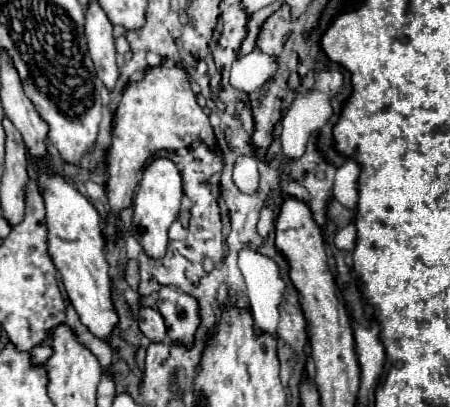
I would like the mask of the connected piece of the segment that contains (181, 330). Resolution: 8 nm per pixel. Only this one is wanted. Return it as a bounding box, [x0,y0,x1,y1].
[157,286,199,346]

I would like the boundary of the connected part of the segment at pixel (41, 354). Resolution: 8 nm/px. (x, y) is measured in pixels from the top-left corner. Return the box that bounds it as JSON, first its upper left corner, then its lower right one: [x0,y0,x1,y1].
[29,344,51,366]

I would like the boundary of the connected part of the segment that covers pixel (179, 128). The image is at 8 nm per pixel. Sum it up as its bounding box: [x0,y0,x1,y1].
[107,64,215,216]

